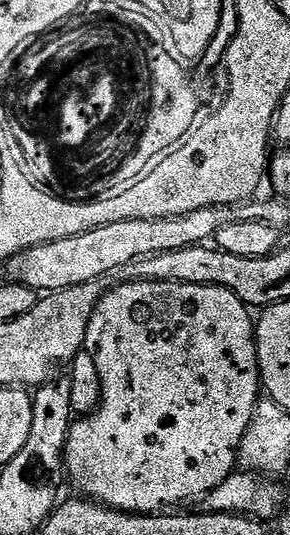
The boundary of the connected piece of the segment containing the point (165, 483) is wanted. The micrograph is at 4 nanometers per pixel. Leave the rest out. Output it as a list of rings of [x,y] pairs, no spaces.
[[[143,281],[142,283],[122,283],[120,287],[114,287],[113,290],[107,291],[105,296],[99,301],[99,305],[95,309],[95,313],[89,322],[89,328],[85,334],[85,347],[91,353],[91,357],[95,357],[95,365],[99,369],[99,377],[101,378],[101,406],[91,415],[78,418],[73,426],[69,428],[69,436],[67,437],[67,445],[65,446],[65,470],[67,472],[68,482],[74,483],[78,487],[82,496],[88,497],[105,507],[113,507],[116,511],[128,511],[135,515],[152,515],[154,513],[165,513],[170,509],[177,509],[180,503],[189,503],[192,499],[197,501],[204,500],[205,496],[211,493],[211,489],[215,489],[215,485],[223,485],[223,481],[228,475],[233,474],[238,466],[237,450],[243,441],[243,433],[247,433],[247,429],[253,420],[253,414],[257,408],[259,400],[263,395],[261,386],[261,366],[257,363],[257,336],[255,334],[255,319],[250,308],[246,307],[244,301],[235,293],[231,293],[231,289],[223,289],[215,285],[191,285],[190,283],[164,283],[163,281]]]

